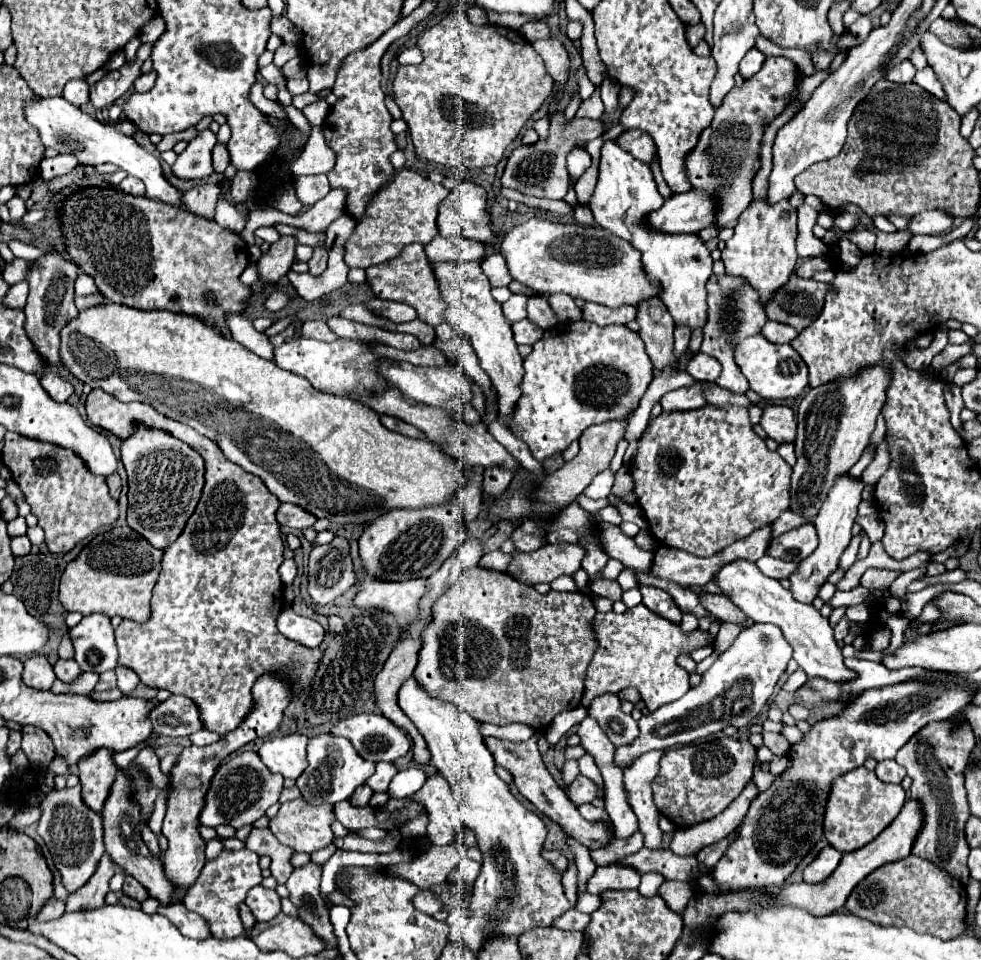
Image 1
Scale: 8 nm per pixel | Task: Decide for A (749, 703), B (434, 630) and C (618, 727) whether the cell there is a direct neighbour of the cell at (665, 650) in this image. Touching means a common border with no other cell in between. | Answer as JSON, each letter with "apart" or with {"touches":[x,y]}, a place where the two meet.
{"A":{"touches":[670,702]},"B":{"touches":[590,659]},"C":{"touches":[599,696]}}

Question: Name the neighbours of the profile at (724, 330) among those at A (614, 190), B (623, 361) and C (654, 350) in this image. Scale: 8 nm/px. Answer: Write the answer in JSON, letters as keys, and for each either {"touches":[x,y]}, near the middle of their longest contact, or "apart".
{"A":{"touches":[706,301]},"B":"apart","C":"apart"}

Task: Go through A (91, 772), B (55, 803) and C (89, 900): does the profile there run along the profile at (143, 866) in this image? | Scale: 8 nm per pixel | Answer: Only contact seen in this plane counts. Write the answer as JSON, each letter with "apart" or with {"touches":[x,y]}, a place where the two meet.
{"A":{"touches":[108,793]},"B":{"touches":[103,834]},"C":{"touches":[112,860]}}

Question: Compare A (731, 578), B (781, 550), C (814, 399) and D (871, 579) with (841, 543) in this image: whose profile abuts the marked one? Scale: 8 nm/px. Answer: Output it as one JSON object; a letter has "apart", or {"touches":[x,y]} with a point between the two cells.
{"A":{"touches":[798,599]},"B":{"touches":[817,544]},"C":{"touches":[828,493]},"D":"apart"}

